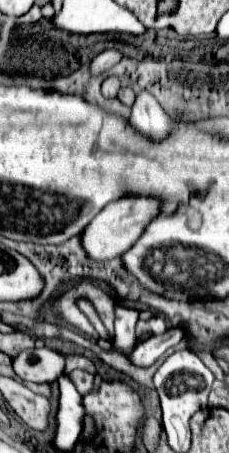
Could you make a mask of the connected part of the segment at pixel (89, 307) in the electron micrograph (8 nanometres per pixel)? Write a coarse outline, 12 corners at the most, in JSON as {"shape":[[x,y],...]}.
{"shape":[[77,298],[79,310],[103,339],[110,339],[101,318],[87,298]]}

